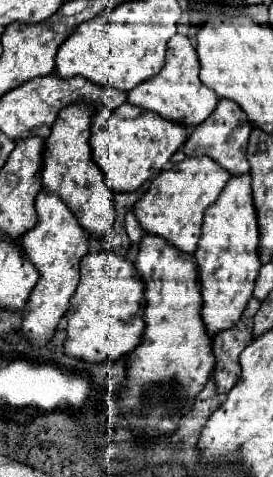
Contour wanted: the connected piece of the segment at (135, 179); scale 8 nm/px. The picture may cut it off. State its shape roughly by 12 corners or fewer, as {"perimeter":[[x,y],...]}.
{"perimeter":[[124,103],[92,125],[94,163],[112,191],[156,177],[186,127]]}

